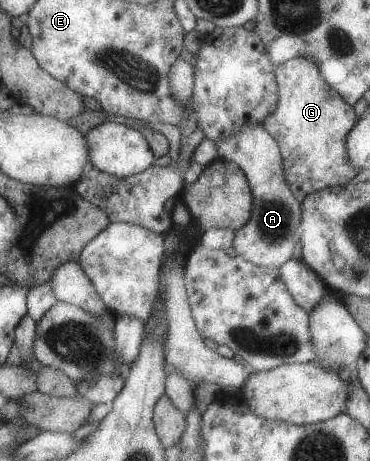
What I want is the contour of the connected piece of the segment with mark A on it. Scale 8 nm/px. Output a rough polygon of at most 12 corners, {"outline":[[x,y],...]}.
{"outline":[[263,125],[215,144],[245,173],[250,219],[236,256],[279,268],[300,241],[302,203]]}

